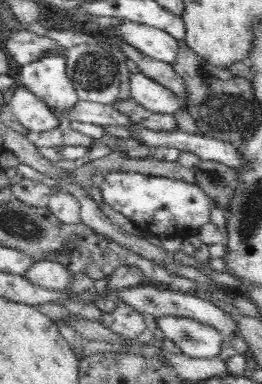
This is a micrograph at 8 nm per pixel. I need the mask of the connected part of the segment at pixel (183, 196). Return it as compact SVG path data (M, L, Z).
M113 172L105 174L105 182L101 186L105 202L125 218L129 218L137 230L143 234L175 234L187 236L197 234L197 230L211 222L211 202L213 198L197 186L183 180L145 176L139 172Z

